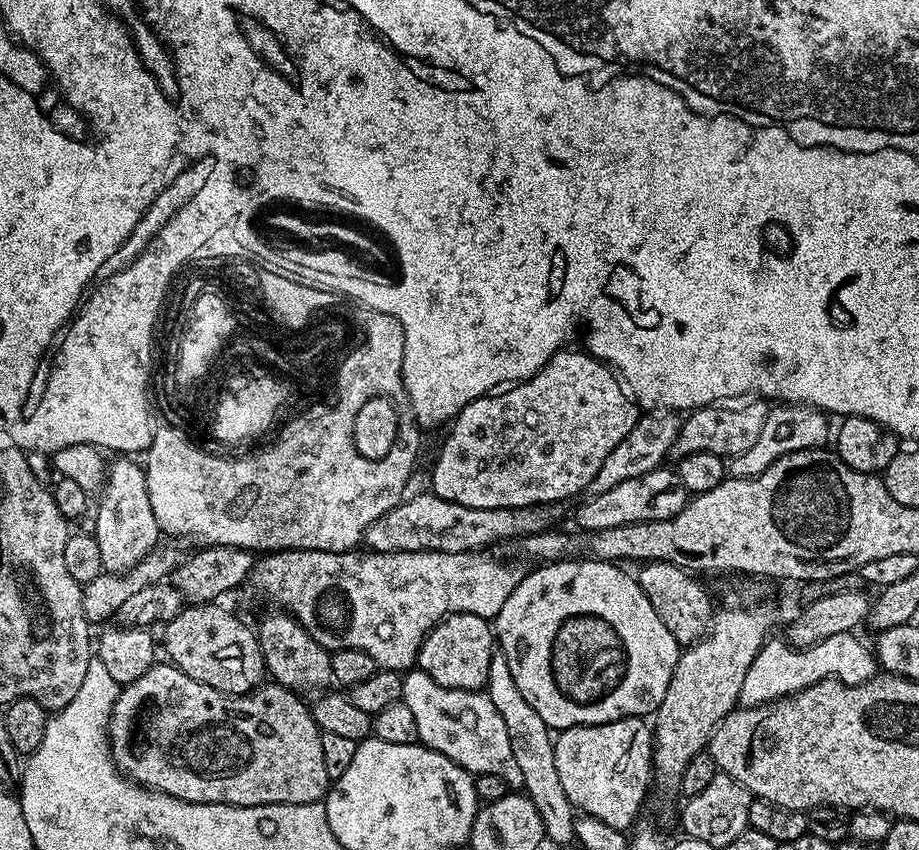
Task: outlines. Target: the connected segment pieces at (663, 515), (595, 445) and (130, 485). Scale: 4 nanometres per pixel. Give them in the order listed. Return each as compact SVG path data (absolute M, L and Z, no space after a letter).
M667 467L652 468L648 472L631 474L626 481L605 492L597 491L585 504L576 508L576 524L591 534L610 530L614 526L646 524L650 520L669 520L688 505L690 493L680 485L680 480Z
M579 350L580 352L564 351L553 351L552 355L541 363L540 370L534 373L529 380L517 383L507 390L500 390L495 394L480 396L477 400L470 400L465 408L460 409L458 415L451 421L452 429L449 430L448 437L445 438L444 445L440 448L440 457L437 458L436 465L430 468L431 491L439 500L460 504L462 507L468 508L524 507L531 504L546 504L556 501L568 502L571 496L578 495L584 487L588 488L591 485L592 480L607 465L604 463L607 462L608 455L615 448L617 451L630 434L630 430L634 430L638 413L636 413L635 406L632 405L631 398L624 393L625 385L621 383L617 373L609 365L602 360L597 360L595 356L584 350Z
M116 458L112 469L95 472L87 486L80 484L89 499L96 502L96 528L92 530L102 555L103 571L126 574L147 554L146 538L154 544L161 531L150 504L147 473L132 458Z

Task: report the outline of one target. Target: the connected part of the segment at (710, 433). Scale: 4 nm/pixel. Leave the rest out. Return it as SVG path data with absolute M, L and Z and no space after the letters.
M759 394L731 396L728 400L717 400L714 404L695 409L689 415L692 417L681 425L675 455L682 457L691 452L707 451L725 458L738 457L758 442L758 434L762 434L762 426L766 426L769 411L769 401Z

